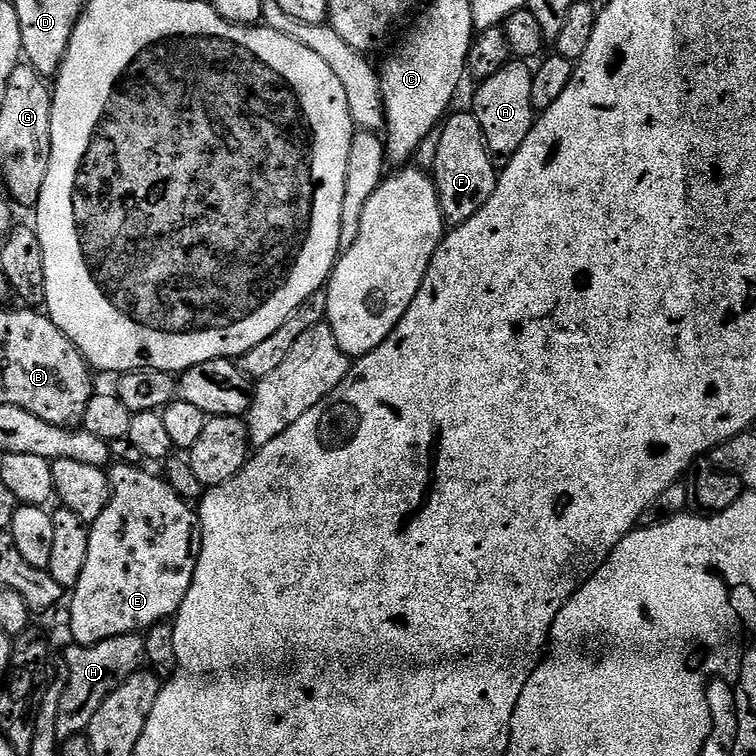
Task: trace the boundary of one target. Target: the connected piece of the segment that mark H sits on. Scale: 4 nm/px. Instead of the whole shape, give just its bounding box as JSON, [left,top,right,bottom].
[56,634,144,742]

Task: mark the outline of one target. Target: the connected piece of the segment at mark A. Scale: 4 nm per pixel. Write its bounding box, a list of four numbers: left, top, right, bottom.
[470,62,534,158]

